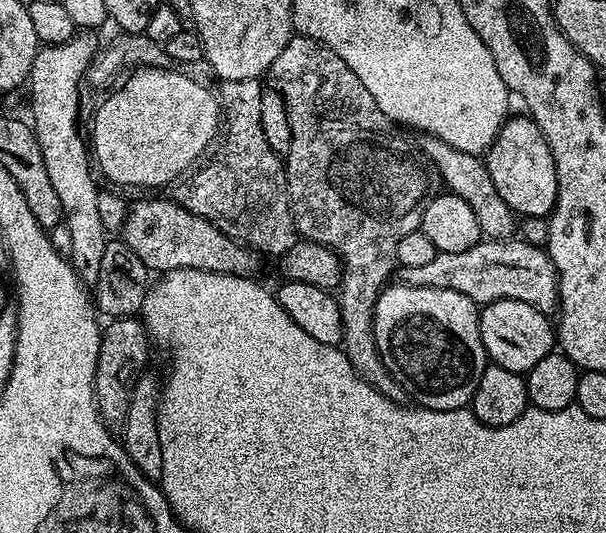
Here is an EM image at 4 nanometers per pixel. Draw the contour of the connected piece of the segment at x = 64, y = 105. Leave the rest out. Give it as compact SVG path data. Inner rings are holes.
M77 31L58 45L42 44L35 55L35 63L31 63L27 82L29 105L33 108L33 131L37 135L43 163L47 166L47 175L59 195L59 203L63 203L63 223L71 231L69 263L81 278L81 284L86 287L93 286L99 279L103 247L107 240L105 221L101 218L101 197L97 194L98 178L91 164L86 138L84 141L77 130L80 83L89 61L99 50L97 36L93 31Z

